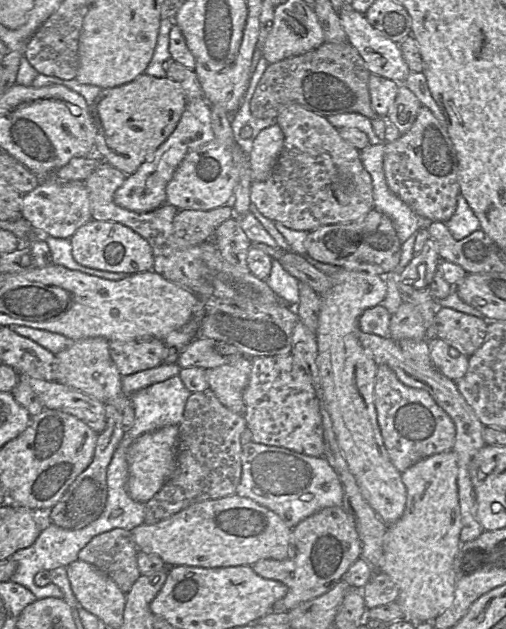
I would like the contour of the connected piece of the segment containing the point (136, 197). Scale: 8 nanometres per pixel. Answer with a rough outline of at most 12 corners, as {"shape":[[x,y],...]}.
{"shape":[[188,101],[175,130],[126,177],[114,203],[138,213],[166,204],[184,157],[213,138],[210,104]]}

